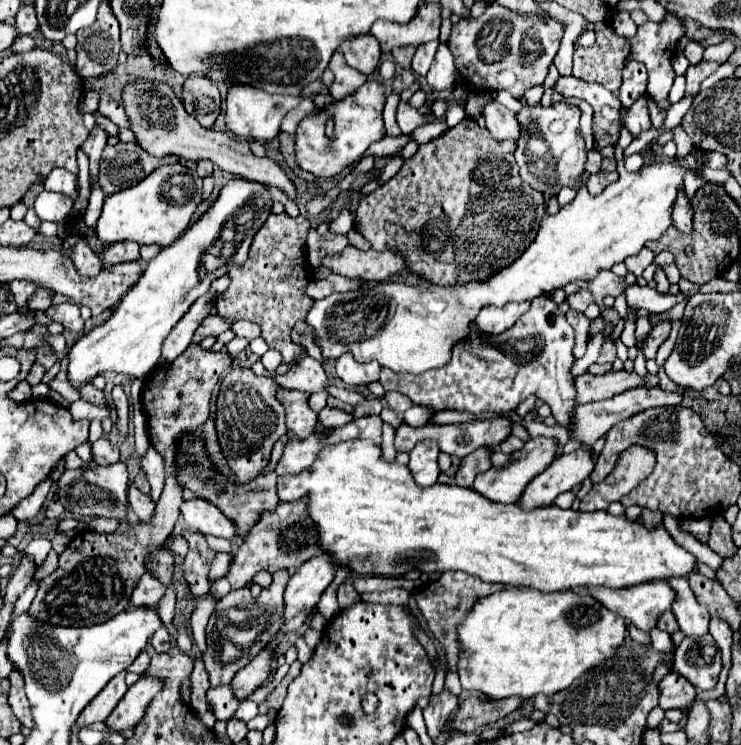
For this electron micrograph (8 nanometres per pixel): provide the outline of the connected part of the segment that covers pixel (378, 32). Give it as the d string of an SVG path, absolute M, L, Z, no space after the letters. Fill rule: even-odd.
M440 4L420 6L420 12L408 24L394 24L388 20L376 20L370 28L370 34L380 42L384 52L390 52L394 46L420 46L430 40L438 40L440 32Z

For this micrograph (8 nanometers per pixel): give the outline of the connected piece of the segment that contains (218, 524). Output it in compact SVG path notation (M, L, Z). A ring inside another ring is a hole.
M192 498L188 502L182 502L180 516L194 532L200 532L204 536L206 534L220 538L236 536L234 522L230 522L230 518L226 518L214 504L210 504L204 498Z

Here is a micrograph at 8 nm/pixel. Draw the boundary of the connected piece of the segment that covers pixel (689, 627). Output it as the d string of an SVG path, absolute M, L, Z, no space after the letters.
M668 578L666 582L670 584L670 588L676 594L670 608L672 608L674 616L676 616L676 622L680 626L680 630L686 636L694 636L694 638L706 634L710 616L708 616L706 606L702 606L696 600L692 588L688 586L688 580L686 578Z

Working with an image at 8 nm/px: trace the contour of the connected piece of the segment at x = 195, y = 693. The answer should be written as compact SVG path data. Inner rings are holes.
M196 658L194 670L190 674L190 706L202 718L202 722L206 722L206 726L212 728L214 722L216 722L216 716L212 714L212 710L206 704L206 690L208 688L210 688L210 684L206 682L206 672L204 672L202 660Z

